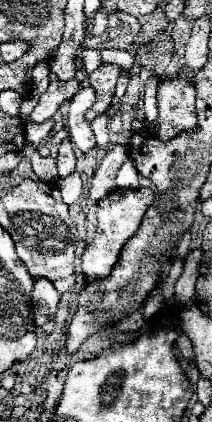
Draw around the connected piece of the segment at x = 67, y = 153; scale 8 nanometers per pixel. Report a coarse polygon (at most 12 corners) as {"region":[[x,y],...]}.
{"region":[[69,139],[57,153],[59,177],[75,171],[75,151]]}

